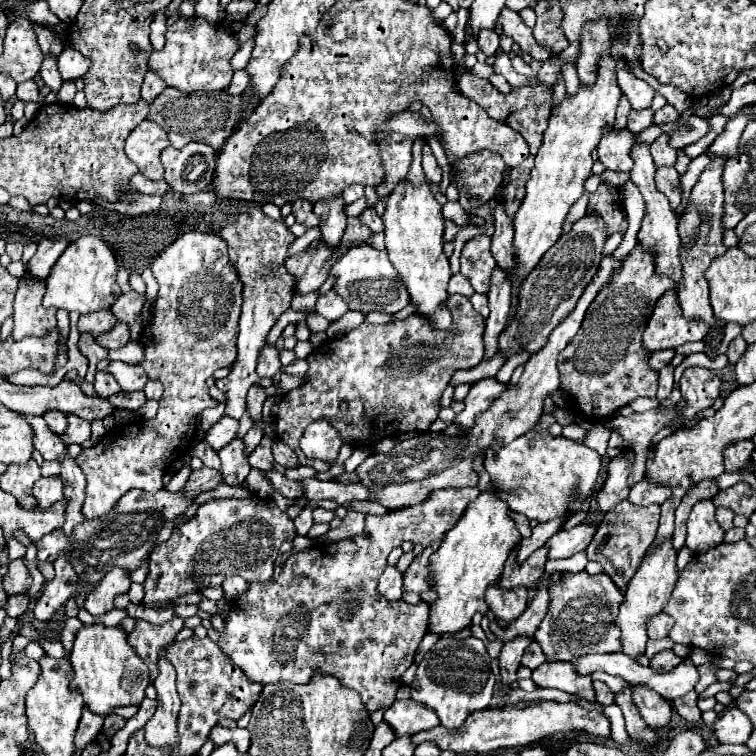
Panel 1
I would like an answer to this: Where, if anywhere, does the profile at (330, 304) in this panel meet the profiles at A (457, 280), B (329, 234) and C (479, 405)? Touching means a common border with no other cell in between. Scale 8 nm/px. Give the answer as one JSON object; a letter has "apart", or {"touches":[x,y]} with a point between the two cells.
{"A":"apart","B":"apart","C":"apart"}

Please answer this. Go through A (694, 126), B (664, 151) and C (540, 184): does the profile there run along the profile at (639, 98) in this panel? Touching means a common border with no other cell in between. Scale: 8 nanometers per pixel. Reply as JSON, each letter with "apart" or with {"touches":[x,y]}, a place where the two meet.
{"A":"apart","B":"apart","C":{"touches":[633,73]}}

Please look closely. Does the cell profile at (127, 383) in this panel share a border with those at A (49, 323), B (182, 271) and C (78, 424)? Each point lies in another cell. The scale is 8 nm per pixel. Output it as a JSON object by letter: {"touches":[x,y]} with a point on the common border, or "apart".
{"A":"apart","B":{"touches":[144,370]},"C":"apart"}

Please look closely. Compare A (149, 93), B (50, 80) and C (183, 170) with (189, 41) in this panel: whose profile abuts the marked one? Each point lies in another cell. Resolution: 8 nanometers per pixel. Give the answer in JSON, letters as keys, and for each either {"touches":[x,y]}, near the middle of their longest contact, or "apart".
{"A":{"touches":[159,75]},"B":"apart","C":"apart"}

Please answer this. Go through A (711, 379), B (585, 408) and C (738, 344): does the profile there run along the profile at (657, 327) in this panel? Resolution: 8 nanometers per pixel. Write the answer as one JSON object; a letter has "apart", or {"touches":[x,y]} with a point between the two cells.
{"A":"apart","B":{"touches":[647,320]},"C":"apart"}

